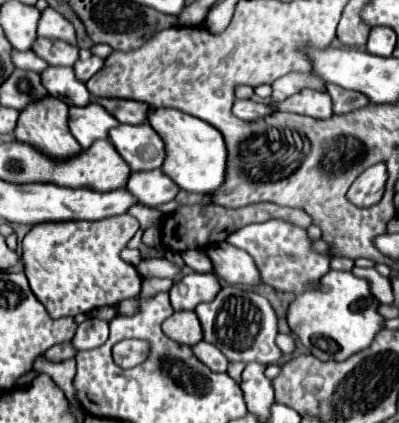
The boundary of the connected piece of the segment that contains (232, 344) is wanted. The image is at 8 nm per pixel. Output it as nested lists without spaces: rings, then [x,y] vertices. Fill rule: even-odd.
[[[226,286],[212,302],[198,304],[198,320],[202,322],[204,340],[212,342],[230,362],[264,362],[274,364],[282,360],[282,350],[276,346],[278,318],[270,302],[258,292],[244,286]]]

